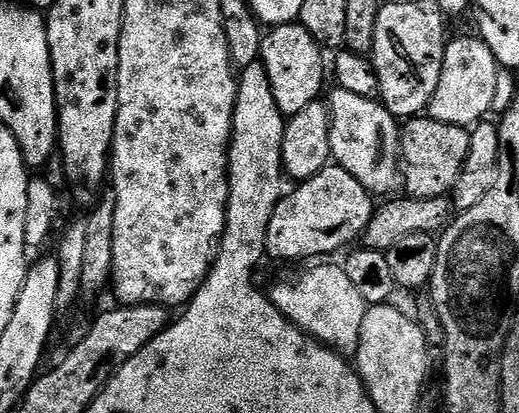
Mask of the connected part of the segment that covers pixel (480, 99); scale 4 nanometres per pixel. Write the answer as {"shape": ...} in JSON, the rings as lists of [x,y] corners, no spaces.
{"shape":[[[464,35],[461,39],[447,40],[442,61],[442,77],[438,77],[438,89],[434,89],[434,97],[428,102],[427,114],[434,121],[442,121],[446,125],[458,125],[471,128],[489,114],[494,105],[494,89],[498,89],[498,77],[501,66],[494,53],[483,39]]]}

